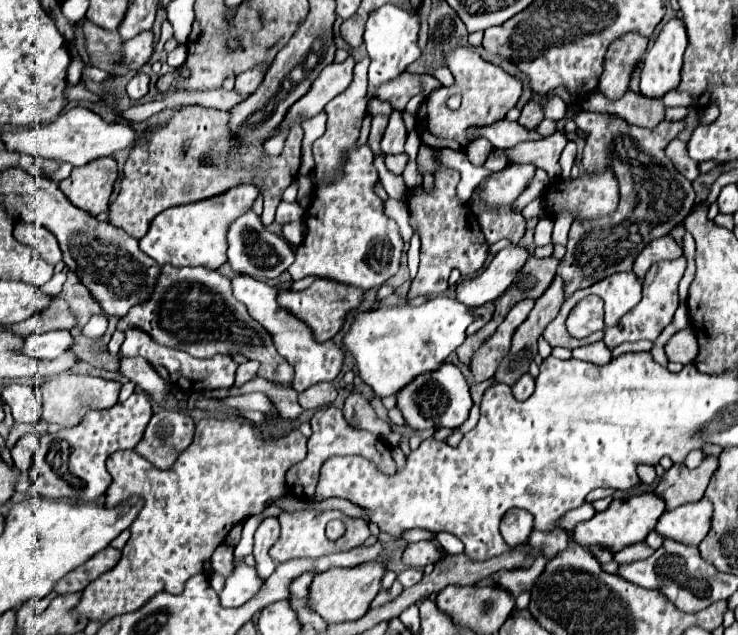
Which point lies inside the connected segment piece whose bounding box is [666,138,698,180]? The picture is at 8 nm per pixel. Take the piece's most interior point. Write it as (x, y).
(676, 150)

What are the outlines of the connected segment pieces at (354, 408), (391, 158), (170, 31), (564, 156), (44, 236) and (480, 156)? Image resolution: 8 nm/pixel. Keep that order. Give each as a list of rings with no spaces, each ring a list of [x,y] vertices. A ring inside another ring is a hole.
[[[352,392],[348,398],[346,398],[346,404],[344,404],[344,418],[348,424],[356,426],[356,428],[362,428],[362,430],[368,430],[376,436],[388,436],[392,434],[392,426],[384,420],[380,420],[374,410],[370,408],[368,400],[360,394],[360,392]]]
[[[402,152],[402,154],[386,154],[386,168],[392,170],[394,174],[402,174],[406,164],[408,164],[408,154],[406,152]]]
[[[164,20],[164,24],[161,27],[161,35],[159,41],[154,47],[155,52],[162,52],[164,50],[165,43],[170,40],[170,38],[174,38],[174,28],[170,26],[170,20]],[[158,46],[160,46],[160,50],[158,50]]]
[[[568,141],[559,159],[559,164],[562,169],[562,172],[561,172],[562,179],[570,178],[570,172],[571,172],[572,166],[574,165],[576,154],[577,154],[576,143],[574,141]]]
[[[18,222],[14,226],[14,238],[22,244],[34,246],[34,250],[38,250],[38,254],[48,264],[58,264],[62,260],[62,252],[56,242],[56,236],[44,226],[36,226],[32,222]]]
[[[476,138],[476,140],[472,140],[472,142],[466,146],[466,156],[468,156],[468,160],[470,160],[472,164],[482,166],[484,160],[488,158],[490,150],[492,150],[492,144],[490,144],[486,138]]]

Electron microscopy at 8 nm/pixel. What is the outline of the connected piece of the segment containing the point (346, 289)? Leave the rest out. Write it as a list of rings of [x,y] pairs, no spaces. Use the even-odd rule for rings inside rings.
[[[326,278],[316,280],[310,288],[302,290],[302,292],[286,290],[286,288],[282,288],[278,292],[278,304],[288,308],[290,314],[294,314],[298,320],[302,320],[312,330],[316,342],[330,340],[342,328],[344,316],[350,310],[360,306],[360,300],[362,300],[362,290],[360,288],[348,286],[348,284],[340,284],[340,282],[334,282],[334,280],[326,280]]]

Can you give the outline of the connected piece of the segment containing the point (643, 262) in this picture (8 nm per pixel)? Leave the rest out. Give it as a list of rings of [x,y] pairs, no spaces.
[[[666,234],[662,238],[656,238],[654,242],[650,242],[650,246],[646,246],[646,250],[642,250],[642,254],[634,262],[634,272],[642,280],[652,264],[660,260],[672,260],[678,256],[682,256],[682,246],[678,246],[676,240],[670,234]]]

